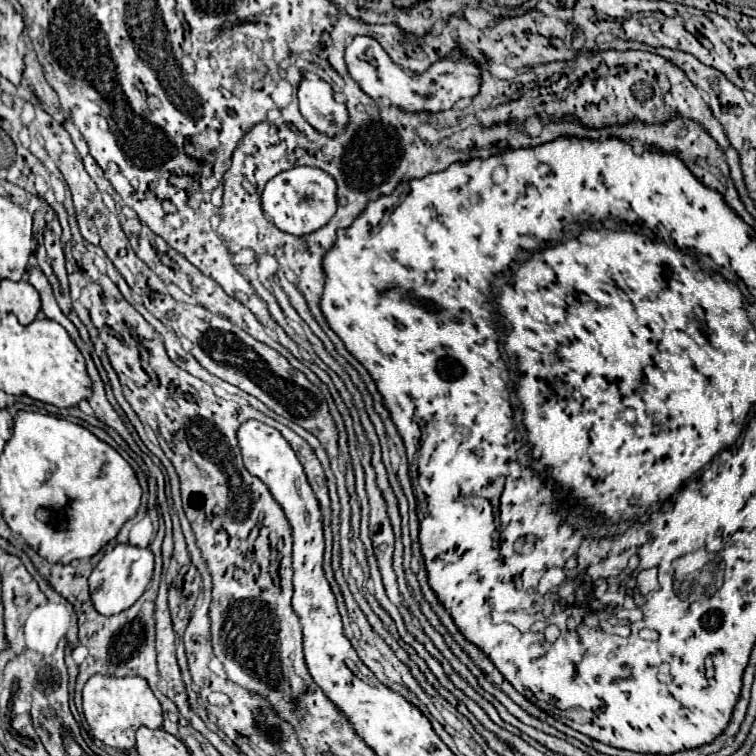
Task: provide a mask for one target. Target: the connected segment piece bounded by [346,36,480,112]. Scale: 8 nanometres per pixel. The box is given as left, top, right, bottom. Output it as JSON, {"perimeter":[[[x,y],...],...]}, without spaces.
{"perimeter":[[[356,36],[346,46],[346,60],[348,60],[348,72],[354,78],[354,82],[358,82],[362,92],[366,92],[374,100],[388,98],[392,106],[402,108],[404,112],[448,110],[458,100],[472,98],[474,94],[478,94],[478,88],[480,88],[480,68],[478,64],[474,64],[472,60],[464,56],[458,64],[444,58],[432,64],[422,74],[408,74],[390,60],[390,56],[384,52],[384,48],[374,38]]]}

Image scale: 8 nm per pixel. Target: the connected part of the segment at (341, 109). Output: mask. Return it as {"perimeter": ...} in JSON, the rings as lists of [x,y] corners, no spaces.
{"perimeter":[[[304,76],[304,78],[312,78],[312,80],[302,80],[298,84],[298,106],[304,120],[316,128],[318,132],[326,134],[326,136],[338,136],[340,132],[344,132],[344,128],[348,126],[348,108],[346,104],[340,104],[334,100],[334,92],[332,86],[324,80],[320,80],[318,76]]]}

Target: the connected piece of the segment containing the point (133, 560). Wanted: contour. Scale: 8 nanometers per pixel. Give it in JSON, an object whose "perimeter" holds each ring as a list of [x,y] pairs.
{"perimeter":[[[118,544],[112,552],[104,554],[104,558],[90,574],[90,596],[94,608],[104,616],[112,616],[130,608],[144,594],[148,582],[152,580],[152,572],[154,572],[154,554],[150,552],[150,548]]]}

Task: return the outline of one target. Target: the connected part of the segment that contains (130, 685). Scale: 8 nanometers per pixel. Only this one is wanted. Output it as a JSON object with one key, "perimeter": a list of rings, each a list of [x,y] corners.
{"perimeter":[[[94,674],[86,686],[84,686],[84,716],[94,732],[94,736],[110,748],[116,750],[128,750],[134,748],[134,732],[140,726],[148,728],[160,728],[162,726],[162,706],[158,698],[152,694],[148,682],[140,676],[102,676]]]}

